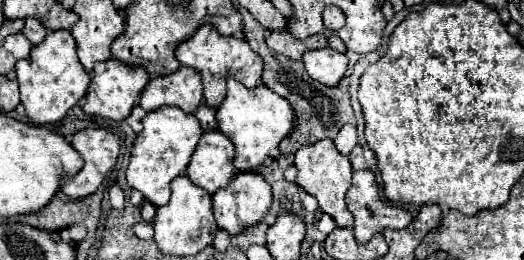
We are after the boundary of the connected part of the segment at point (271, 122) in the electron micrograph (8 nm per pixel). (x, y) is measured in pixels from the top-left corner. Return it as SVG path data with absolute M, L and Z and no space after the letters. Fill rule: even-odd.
M228 78L226 86L228 86L226 98L216 110L218 130L224 136L228 136L236 146L236 156L234 156L236 170L254 170L264 162L268 152L276 148L284 136L290 134L294 126L294 110L290 108L286 98L278 96L264 84L256 88L246 88L244 84Z

